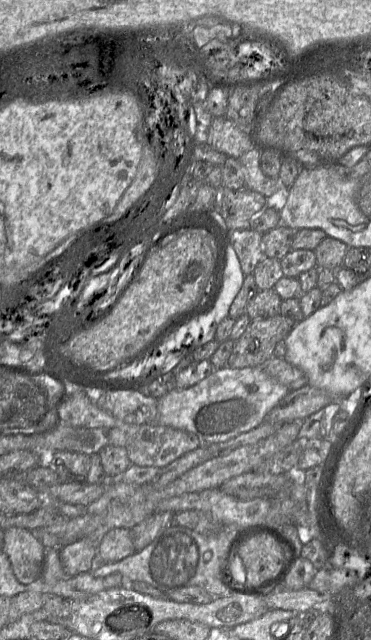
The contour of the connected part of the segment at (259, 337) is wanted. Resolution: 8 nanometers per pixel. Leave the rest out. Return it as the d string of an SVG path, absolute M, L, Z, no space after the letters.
M281 314L251 321L245 332L235 341L227 366L261 367L273 356L277 343L287 337L295 324Z

